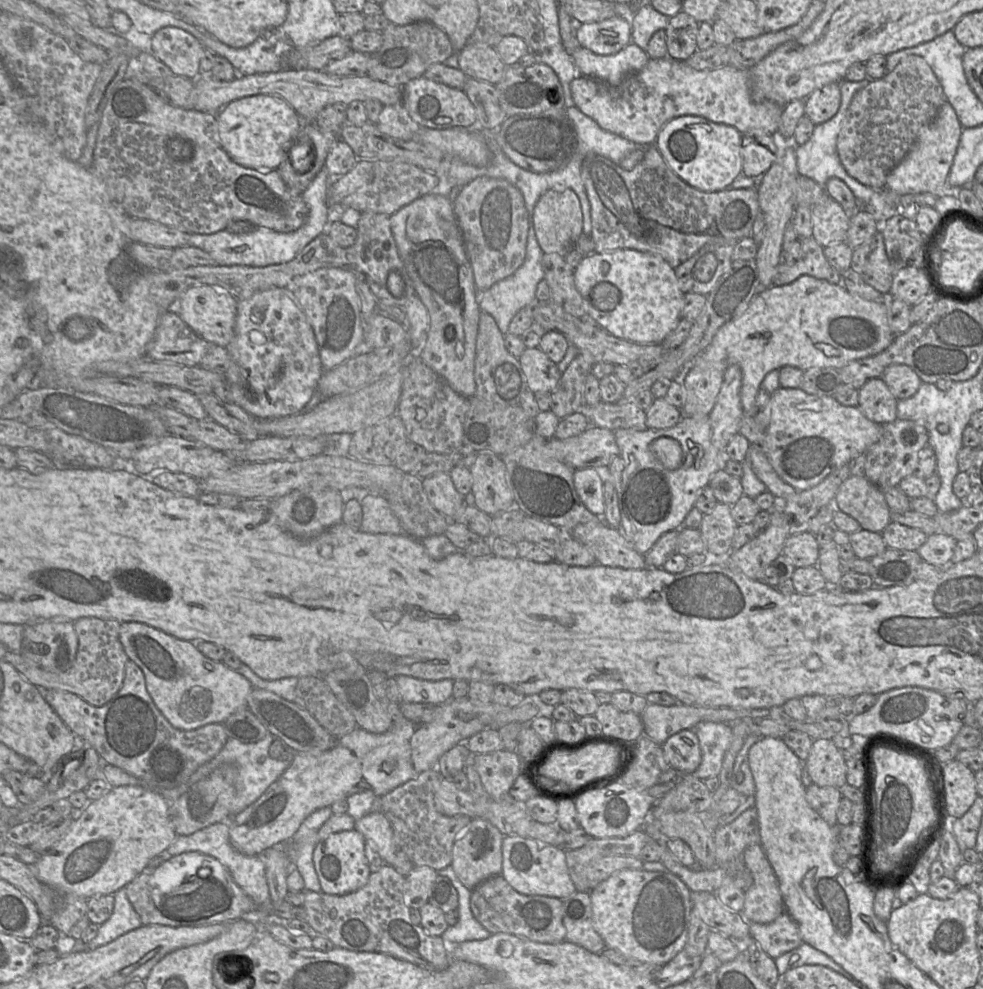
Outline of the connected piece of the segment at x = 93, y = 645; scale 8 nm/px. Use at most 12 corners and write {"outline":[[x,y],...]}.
{"outline":[[74,622],[76,658],[62,673],[18,652],[2,660],[40,689],[103,706],[119,691],[129,660],[121,622]]}

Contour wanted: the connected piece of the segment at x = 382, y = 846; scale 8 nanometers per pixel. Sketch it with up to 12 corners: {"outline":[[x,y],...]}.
{"outline":[[382,812],[356,820],[355,829],[384,863],[395,860],[394,834]]}

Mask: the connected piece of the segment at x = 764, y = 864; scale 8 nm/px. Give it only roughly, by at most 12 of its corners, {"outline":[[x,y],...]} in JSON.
{"outline":[[759,843],[743,851],[753,877],[741,914],[771,923],[786,912],[773,868]]}

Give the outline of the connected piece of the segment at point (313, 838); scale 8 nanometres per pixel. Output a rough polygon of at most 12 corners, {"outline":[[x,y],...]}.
{"outline":[[314,811],[289,842],[291,867],[306,891],[322,891],[313,862],[318,830],[332,815]]}

